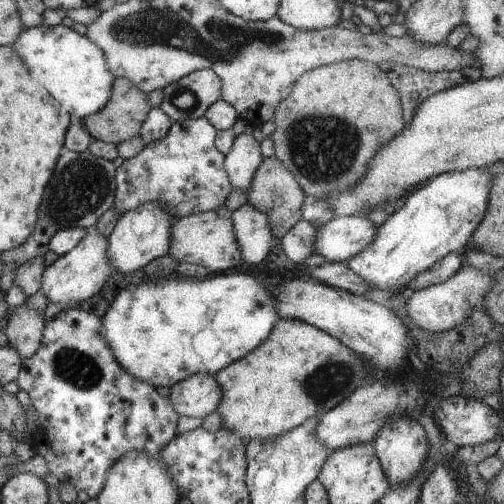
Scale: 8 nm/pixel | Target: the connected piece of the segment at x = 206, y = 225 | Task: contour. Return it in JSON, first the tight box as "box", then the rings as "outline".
{"box":[170,207,243,274],"outline":[[[224,207],[213,211],[177,218],[172,223],[170,256],[178,263],[186,262],[207,268],[213,274],[225,273],[232,268],[243,268],[242,252],[234,236],[232,212]]]}

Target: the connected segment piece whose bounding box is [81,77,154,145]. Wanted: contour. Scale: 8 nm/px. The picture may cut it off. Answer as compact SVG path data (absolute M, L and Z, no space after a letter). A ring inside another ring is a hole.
M115 77L108 104L97 113L85 116L81 119L81 122L93 139L117 145L141 136L142 125L153 108L148 98L146 98L146 94L140 91L136 84L132 84L126 78Z

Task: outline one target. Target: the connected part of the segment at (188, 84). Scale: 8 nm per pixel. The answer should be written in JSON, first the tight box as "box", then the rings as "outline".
{"box":[160,69,224,123],"outline":[[[200,69],[168,84],[163,88],[164,100],[160,105],[160,110],[172,120],[173,123],[183,123],[188,119],[197,119],[202,117],[208,107],[223,97],[224,85],[222,80],[216,76],[216,73],[208,69]]]}

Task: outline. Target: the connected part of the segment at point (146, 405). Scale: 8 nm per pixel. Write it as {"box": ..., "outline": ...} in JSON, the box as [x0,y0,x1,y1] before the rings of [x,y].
{"box":[15,309,180,498],"outline":[[[80,309],[61,310],[45,324],[42,346],[30,358],[22,360],[22,368],[15,380],[30,397],[30,404],[38,417],[31,442],[35,454],[46,460],[49,472],[58,477],[59,485],[68,482],[78,492],[84,490],[90,498],[98,496],[108,468],[126,452],[161,452],[177,434],[176,424],[180,418],[169,398],[161,396],[152,384],[130,376],[121,363],[116,362],[102,332],[100,317]]]}

